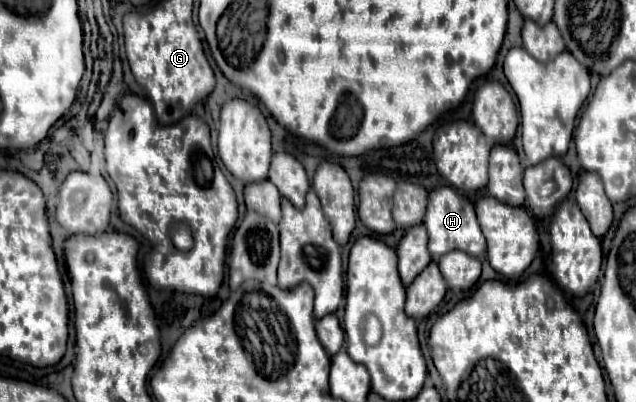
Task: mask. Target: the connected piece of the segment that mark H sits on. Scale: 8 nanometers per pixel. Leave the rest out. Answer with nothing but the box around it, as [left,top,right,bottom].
[425,187,485,261]

